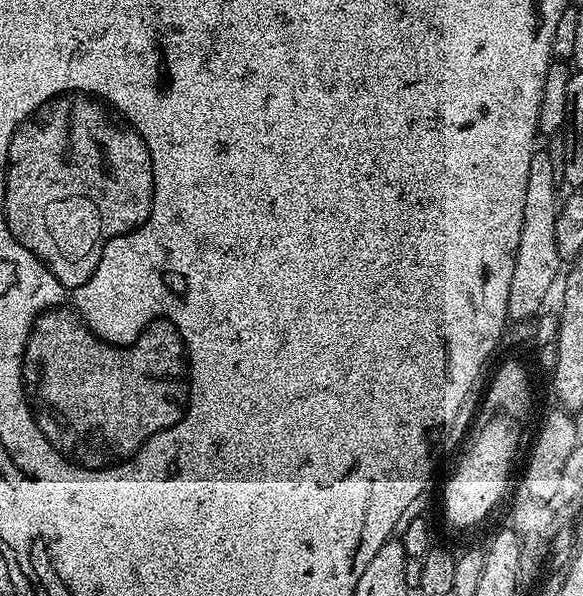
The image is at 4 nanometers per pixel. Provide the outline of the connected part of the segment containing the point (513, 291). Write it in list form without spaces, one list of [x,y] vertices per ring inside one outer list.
[[[536,150],[531,155],[529,178],[525,182],[525,210],[521,218],[521,238],[515,255],[513,282],[509,282],[508,317],[526,316],[528,312],[533,312],[551,283],[559,255],[555,246],[555,222],[561,203],[558,187],[556,161],[555,164],[551,161],[549,153]]]

